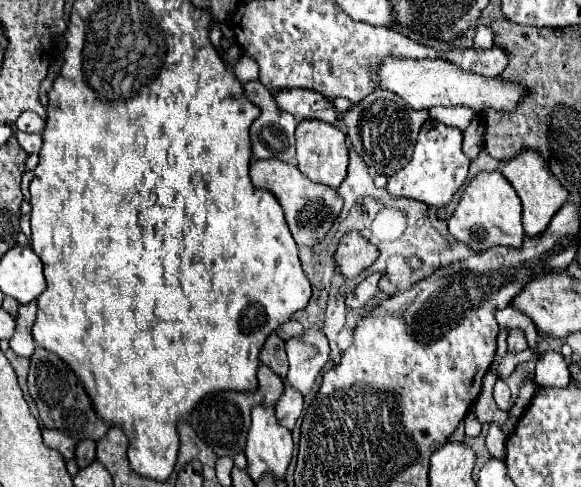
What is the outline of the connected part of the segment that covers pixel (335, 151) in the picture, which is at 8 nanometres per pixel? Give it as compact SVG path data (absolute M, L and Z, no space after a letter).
M304 120L296 126L296 164L298 170L312 182L338 188L346 176L348 168L348 148L346 136L334 124L322 120Z

